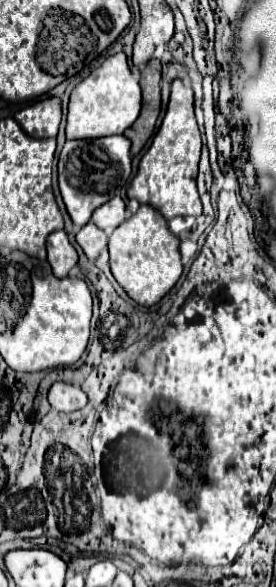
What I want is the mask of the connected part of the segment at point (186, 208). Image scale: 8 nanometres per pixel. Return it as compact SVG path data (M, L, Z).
M174 79L166 117L150 149L140 159L138 173L134 175L128 187L128 197L138 199L140 203L152 205L166 219L172 219L176 215L200 217L202 203L196 189L200 149L202 149L202 141L200 141L200 129L194 117L194 91L192 87L186 87L180 79Z

